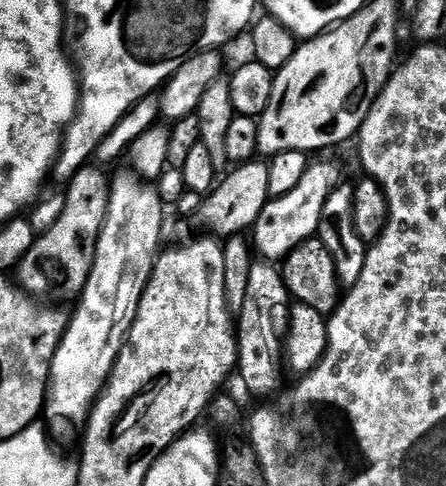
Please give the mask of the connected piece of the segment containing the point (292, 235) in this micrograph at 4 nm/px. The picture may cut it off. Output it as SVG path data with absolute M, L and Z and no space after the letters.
M311 163L304 171L304 179L296 183L292 191L283 197L275 197L267 201L264 211L252 226L252 245L255 250L263 253L265 260L270 263L285 262L293 249L311 240L318 232L318 224L324 211L324 203L330 198L330 193L336 187L334 173L328 165Z

